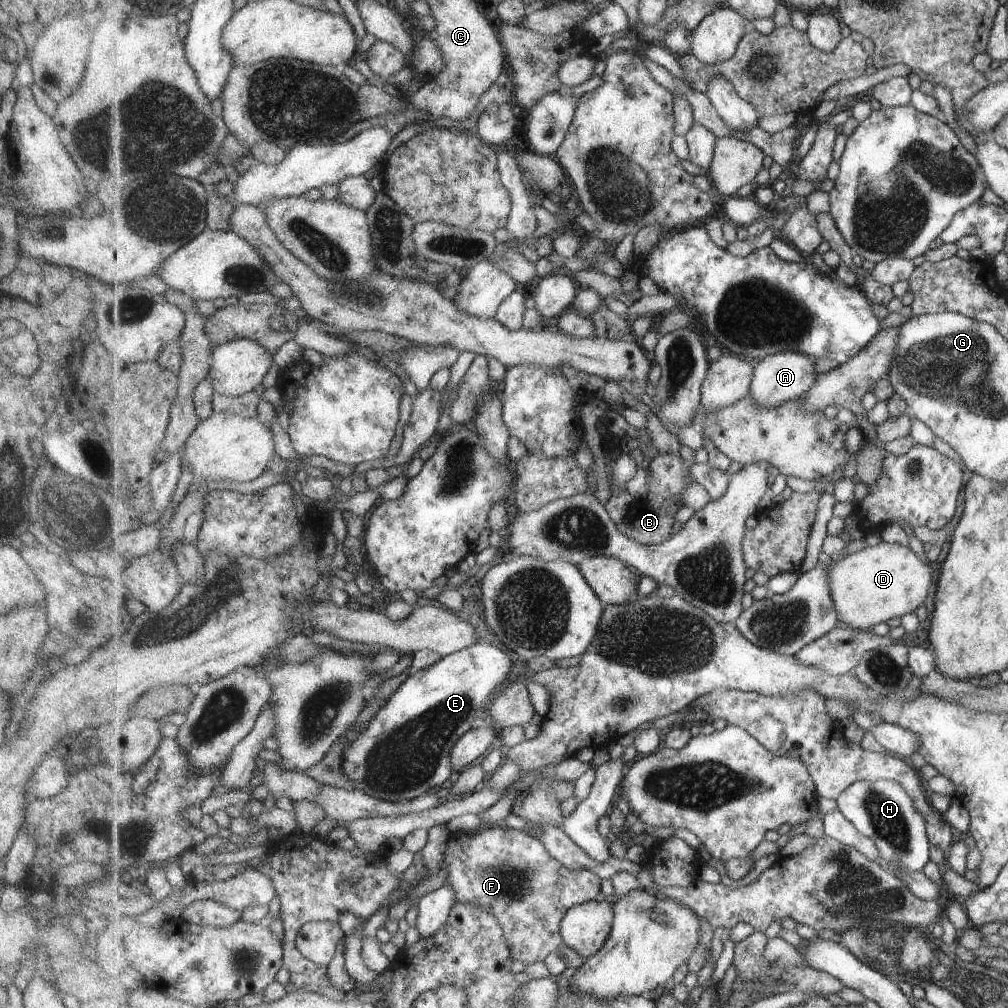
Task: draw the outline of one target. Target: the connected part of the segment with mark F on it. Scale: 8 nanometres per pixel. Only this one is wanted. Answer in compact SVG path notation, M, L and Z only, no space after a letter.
M493 827L470 834L459 830L449 834L440 867L436 871L417 870L419 880L446 871L446 883L453 886L459 903L488 909L500 922L514 960L530 965L555 954L574 969L585 963L585 958L565 943L561 928L569 911L597 898L601 878L595 872L563 865L540 839L521 830Z

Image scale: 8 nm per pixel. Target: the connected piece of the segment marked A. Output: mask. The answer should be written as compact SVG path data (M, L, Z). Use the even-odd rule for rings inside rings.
M788 351L777 355L770 355L755 363L754 380L750 394L765 407L769 409L780 406L793 398L801 398L805 395L819 379L819 372L815 368L814 357L798 351Z

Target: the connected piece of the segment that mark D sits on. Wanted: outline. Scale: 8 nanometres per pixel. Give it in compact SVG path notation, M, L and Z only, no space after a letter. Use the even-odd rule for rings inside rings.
M881 542L875 547L855 546L841 561L829 560L828 571L832 578L832 598L840 619L847 627L857 631L868 631L876 624L889 622L895 617L903 618L917 612L919 606L924 606L925 600L931 594L935 584L931 563L927 564L921 556L917 556L911 548L899 544Z

